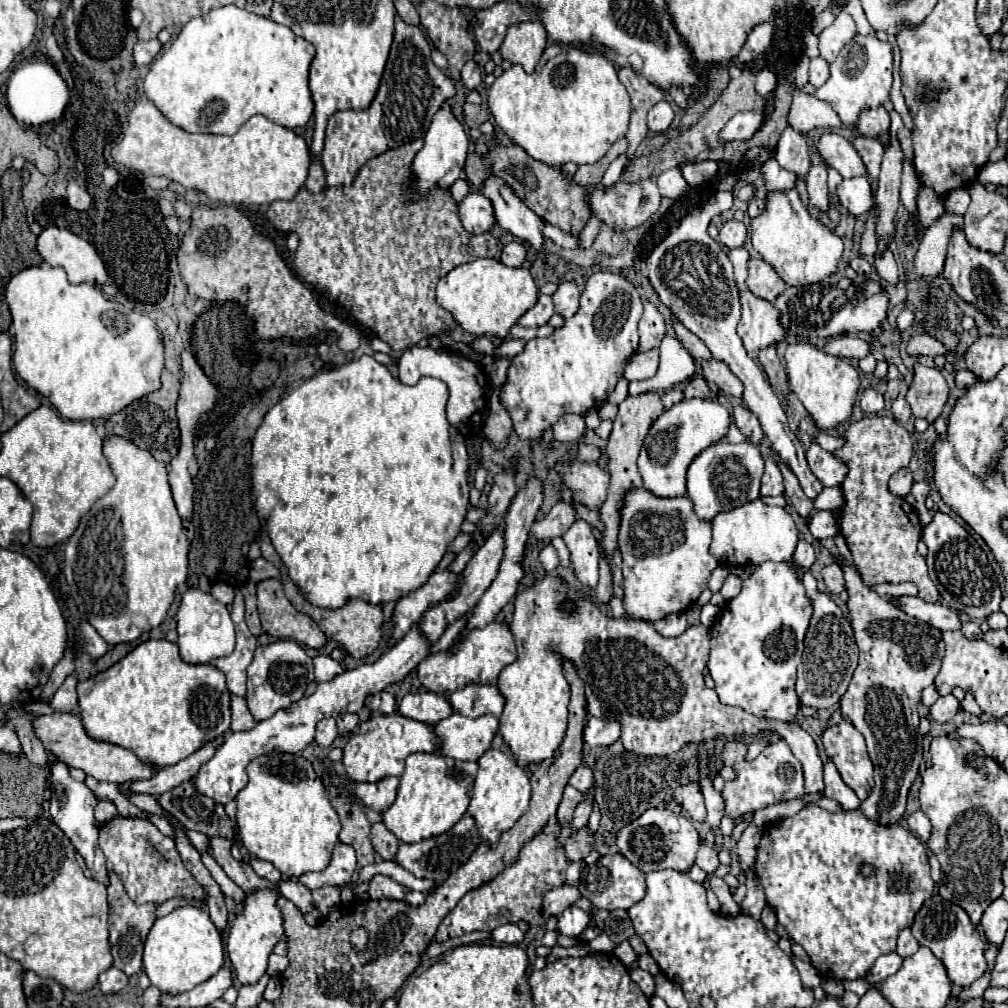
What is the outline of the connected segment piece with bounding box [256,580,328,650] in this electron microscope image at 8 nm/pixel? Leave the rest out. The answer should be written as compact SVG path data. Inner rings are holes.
M262 580L258 584L256 598L262 630L266 634L274 638L290 638L314 650L328 644L328 638L318 624L290 604L278 580Z

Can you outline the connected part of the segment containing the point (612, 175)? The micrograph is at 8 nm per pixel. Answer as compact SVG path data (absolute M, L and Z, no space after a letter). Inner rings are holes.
M620 154L620 156L608 166L608 170L606 170L602 182L606 182L606 186L610 186L610 182L618 182L618 178L620 178L622 168L624 168L626 162L628 162L628 156L626 156L626 154Z

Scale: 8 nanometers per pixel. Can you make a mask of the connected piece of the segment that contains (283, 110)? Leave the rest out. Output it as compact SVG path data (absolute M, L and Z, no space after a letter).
M220 6L208 14L192 18L172 42L170 50L150 64L144 78L144 92L172 124L186 132L236 134L238 128L254 114L264 114L280 126L296 128L304 126L314 110L308 88L312 58L314 46L304 38L298 38L288 26L256 16L238 6Z

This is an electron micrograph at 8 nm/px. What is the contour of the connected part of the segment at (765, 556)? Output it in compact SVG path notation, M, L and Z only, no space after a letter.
M760 498L754 502L748 502L740 508L734 508L730 512L720 512L712 520L712 544L710 554L720 562L720 566L748 566L748 564L762 564L766 560L772 562L788 562L792 560L792 554L798 544L798 528L792 520L792 516L780 508L780 506L768 506Z

